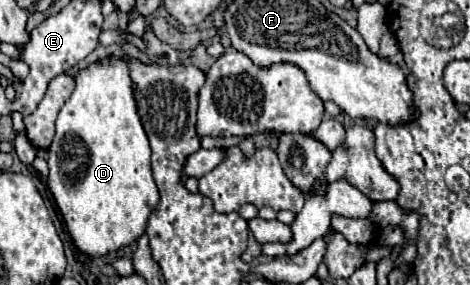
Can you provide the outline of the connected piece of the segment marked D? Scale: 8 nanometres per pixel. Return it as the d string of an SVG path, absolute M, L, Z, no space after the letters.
M102 57L94 63L80 67L74 75L74 91L64 103L56 119L56 135L50 145L50 175L48 187L54 201L66 221L66 227L74 239L74 245L86 255L106 255L138 239L150 213L158 205L158 189L152 179L150 169L150 143L142 127L136 99L134 83L130 79L128 63L120 57Z

